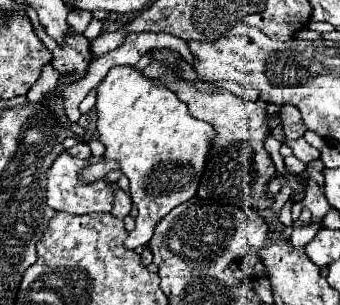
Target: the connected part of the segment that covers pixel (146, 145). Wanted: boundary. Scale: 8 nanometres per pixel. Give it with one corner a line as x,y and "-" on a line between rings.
129,65
111,67
107,77
97,87
97,131
99,141
105,145
105,157
117,159
121,163
123,175
129,177
131,185
131,199
137,205
137,225
125,239
127,249
135,249
139,245
147,245
153,237
153,229
161,217
165,217
171,209
189,201
201,183
201,173
209,155
209,145
213,143
213,125
195,119
187,113
187,105
181,99
157,83
155,79
145,77
139,69

